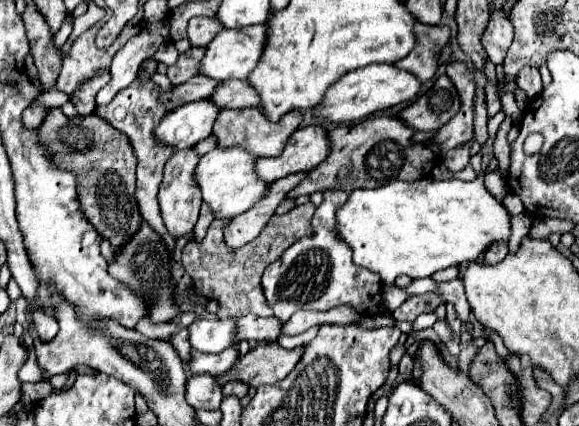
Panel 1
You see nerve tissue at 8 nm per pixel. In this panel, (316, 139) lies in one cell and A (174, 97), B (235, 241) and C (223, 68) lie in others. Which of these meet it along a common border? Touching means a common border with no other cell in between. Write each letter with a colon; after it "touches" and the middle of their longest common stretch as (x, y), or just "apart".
A: apart
B: touches (288, 174)
C: apart

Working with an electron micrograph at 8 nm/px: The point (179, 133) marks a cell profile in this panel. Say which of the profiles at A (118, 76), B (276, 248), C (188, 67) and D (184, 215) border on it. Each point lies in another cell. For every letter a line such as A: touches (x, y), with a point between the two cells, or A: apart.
A: apart
B: apart
C: apart
D: touches (185, 148)

